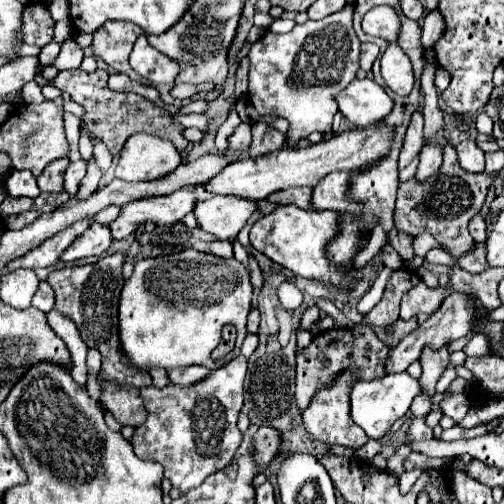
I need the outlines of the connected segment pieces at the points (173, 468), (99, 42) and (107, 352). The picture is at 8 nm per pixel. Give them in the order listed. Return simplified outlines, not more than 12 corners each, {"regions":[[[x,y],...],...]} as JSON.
{"regions":[[[246,358],[142,388],[130,444],[182,494],[242,442]],[[106,22],[92,52],[116,72],[140,80],[128,56],[140,34],[134,22]],[[126,254],[54,270],[54,308],[102,354],[102,376],[152,384],[126,358],[118,300]]]}

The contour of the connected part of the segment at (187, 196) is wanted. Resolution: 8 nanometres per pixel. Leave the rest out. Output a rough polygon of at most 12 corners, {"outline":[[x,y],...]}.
{"outline":[[176,190],[122,206],[110,224],[114,240],[140,222],[170,226],[192,212],[194,192]]}

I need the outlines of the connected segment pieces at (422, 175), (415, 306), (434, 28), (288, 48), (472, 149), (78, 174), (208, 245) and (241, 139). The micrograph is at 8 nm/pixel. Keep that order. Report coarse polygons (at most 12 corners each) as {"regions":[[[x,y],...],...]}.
{"regions":[[[428,142],[420,152],[416,178],[426,180],[442,164],[442,144]],[[424,282],[410,288],[400,302],[400,318],[432,314],[444,300],[444,286]],[[428,12],[422,26],[422,44],[430,50],[444,34],[442,14]],[[354,6],[250,50],[250,102],[288,144],[332,132],[360,68]],[[474,140],[456,146],[458,164],[466,172],[484,172],[484,152]],[[72,162],[64,172],[64,190],[70,196],[78,192],[86,164]],[[230,240],[198,242],[200,252],[210,252],[220,258],[232,258]],[[240,124],[230,136],[232,150],[244,152],[250,146],[250,124]]]}

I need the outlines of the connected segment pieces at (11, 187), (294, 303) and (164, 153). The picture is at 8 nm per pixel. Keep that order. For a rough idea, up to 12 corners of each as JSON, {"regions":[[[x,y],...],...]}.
{"regions":[[[28,170],[6,176],[8,196],[36,198],[36,178]],[[291,282],[276,288],[281,306],[297,309],[303,299],[301,291]],[[132,134],[116,166],[126,182],[156,180],[182,164],[172,142]]]}

